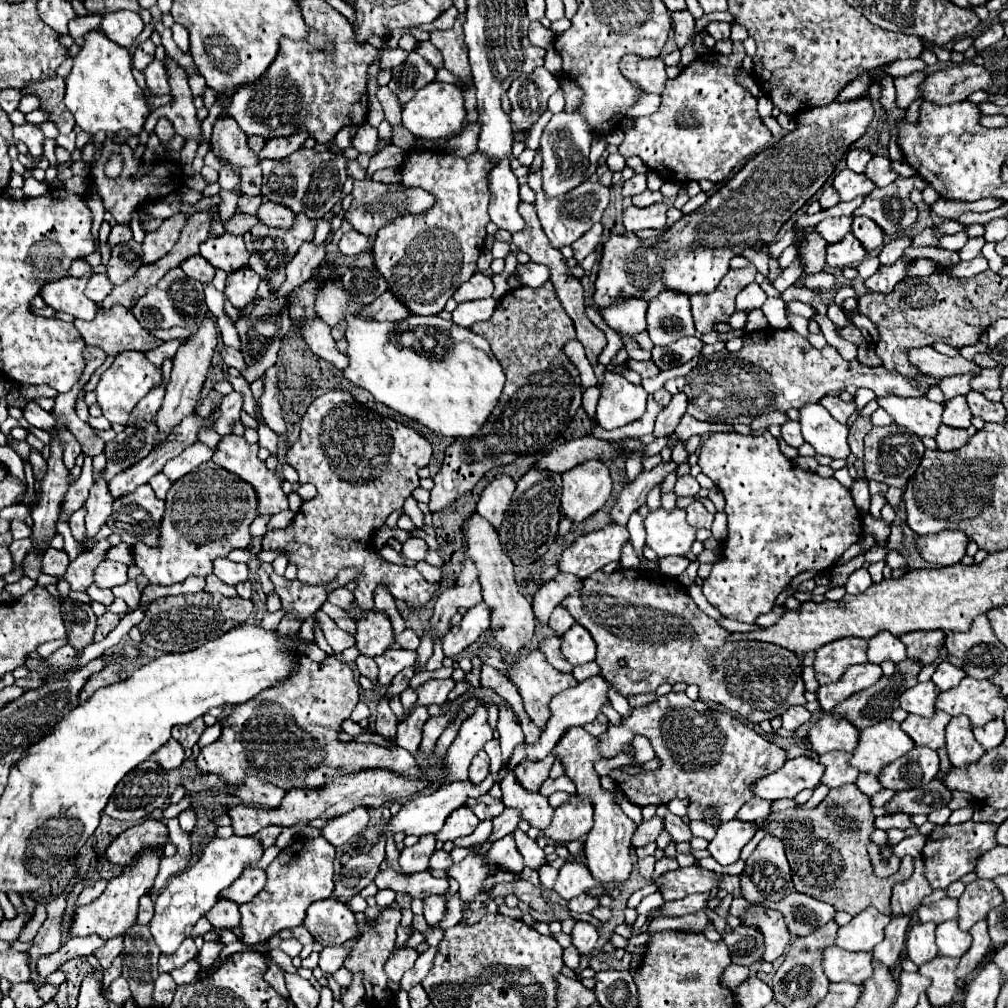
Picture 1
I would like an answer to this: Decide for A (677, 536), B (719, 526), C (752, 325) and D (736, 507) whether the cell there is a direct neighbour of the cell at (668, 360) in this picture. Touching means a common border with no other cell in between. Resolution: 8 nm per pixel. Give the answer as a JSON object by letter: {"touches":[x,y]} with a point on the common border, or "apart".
{"A":"apart","B":"apart","C":"apart","D":"apart"}

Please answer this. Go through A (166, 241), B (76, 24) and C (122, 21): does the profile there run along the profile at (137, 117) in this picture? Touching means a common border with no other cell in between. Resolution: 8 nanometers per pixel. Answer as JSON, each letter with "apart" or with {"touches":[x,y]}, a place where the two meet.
{"A":"apart","B":{"touches":[87,32]},"C":{"touches":[113,40]}}

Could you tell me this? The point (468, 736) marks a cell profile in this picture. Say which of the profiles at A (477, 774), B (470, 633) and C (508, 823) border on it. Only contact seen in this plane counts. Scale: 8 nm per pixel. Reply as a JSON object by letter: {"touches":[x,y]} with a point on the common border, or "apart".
{"A":{"touches":[470,762]},"B":"apart","C":"apart"}

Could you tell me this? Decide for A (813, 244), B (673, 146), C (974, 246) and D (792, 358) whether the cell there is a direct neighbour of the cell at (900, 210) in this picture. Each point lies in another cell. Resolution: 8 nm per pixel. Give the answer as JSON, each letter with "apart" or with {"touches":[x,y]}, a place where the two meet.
{"A":"apart","B":"apart","C":"apart","D":"apart"}

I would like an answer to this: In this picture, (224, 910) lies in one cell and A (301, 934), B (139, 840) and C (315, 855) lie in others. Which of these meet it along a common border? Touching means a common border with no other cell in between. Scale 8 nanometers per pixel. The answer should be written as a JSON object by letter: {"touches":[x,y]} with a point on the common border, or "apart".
{"A":"apart","B":"apart","C":{"touches":[240,916]}}

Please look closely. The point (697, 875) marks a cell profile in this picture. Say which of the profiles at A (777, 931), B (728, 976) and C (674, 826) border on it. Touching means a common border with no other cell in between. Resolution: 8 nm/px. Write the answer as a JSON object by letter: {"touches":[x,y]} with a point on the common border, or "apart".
{"A":"apart","B":"apart","C":"apart"}

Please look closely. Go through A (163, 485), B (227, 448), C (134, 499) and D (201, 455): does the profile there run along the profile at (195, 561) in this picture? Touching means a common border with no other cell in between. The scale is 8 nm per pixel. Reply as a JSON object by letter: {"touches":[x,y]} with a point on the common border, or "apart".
{"A":{"touches":[168,491]},"B":{"touches":[240,480]},"C":{"touches":[159,529]},"D":{"touches":[189,472]}}

